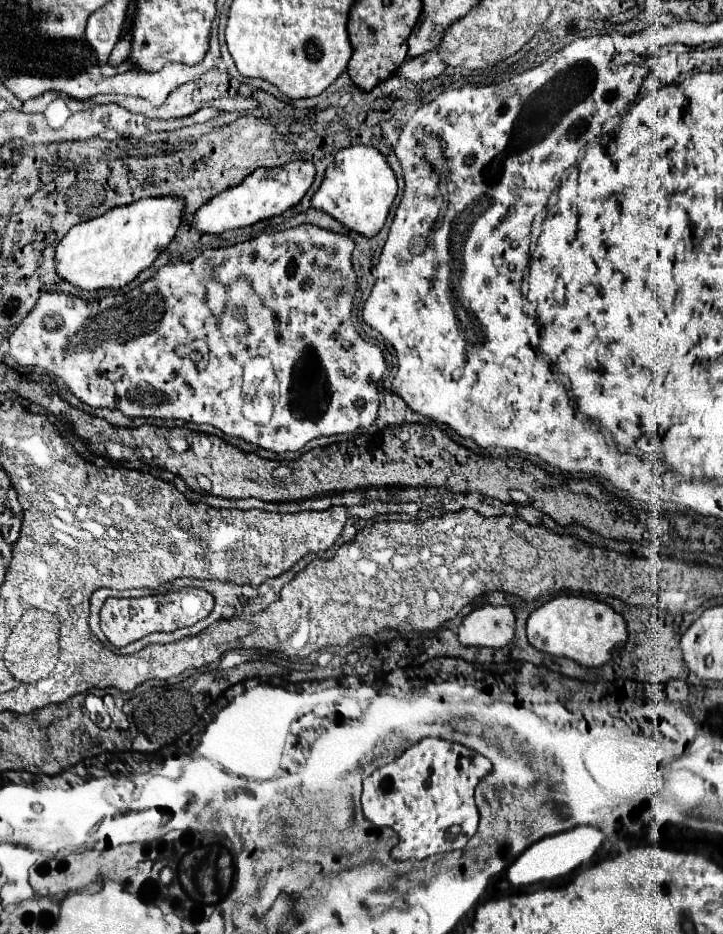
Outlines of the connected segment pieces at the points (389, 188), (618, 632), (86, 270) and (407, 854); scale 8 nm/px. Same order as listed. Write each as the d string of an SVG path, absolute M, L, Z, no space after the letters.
M355 145L341 149L335 155L333 163L327 167L321 187L311 199L311 207L331 215L343 227L349 227L359 235L373 237L385 225L395 195L397 195L397 179L387 159L375 147Z
M555 595L539 605L527 619L527 637L533 647L555 657L569 657L583 667L601 667L627 641L625 619L615 613L607 603L581 595Z
M165 195L165 197L151 197L151 199L139 199L135 203L129 203L125 207L113 207L101 217L95 217L91 221L75 225L59 243L57 255L55 255L55 269L61 279L67 279L71 285L85 289L85 291L97 291L97 289L119 289L131 283L141 271L145 271L157 255L167 249L167 245L177 235L181 221L183 221L183 209L185 201L181 197Z
M423 737L421 741L405 749L399 757L395 757L391 763L375 769L371 779L363 781L363 795L361 795L363 815L375 827L391 827L399 833L399 843L393 849L395 859L425 859L435 853L445 853L451 847L445 839L445 831L449 827L459 825L463 829L463 845L475 835L479 823L479 811L473 799L473 791L477 783L491 773L491 769L493 765L489 759L471 751L465 745L439 737Z

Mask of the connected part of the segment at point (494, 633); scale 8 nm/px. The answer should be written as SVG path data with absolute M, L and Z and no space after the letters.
M477 607L463 617L457 635L463 645L505 647L515 637L515 615L511 607Z

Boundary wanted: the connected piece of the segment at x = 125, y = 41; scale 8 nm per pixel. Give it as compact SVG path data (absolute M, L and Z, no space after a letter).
M134 21L131 22L131 28L123 39L117 42L108 60L108 64L116 66L124 61L131 50L131 32L134 26Z

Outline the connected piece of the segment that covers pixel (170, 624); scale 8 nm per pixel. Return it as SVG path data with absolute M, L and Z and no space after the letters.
M199 587L187 589L169 589L165 593L147 595L139 599L107 599L101 609L101 629L111 645L125 647L131 641L137 641L153 631L177 631L181 627L191 627L197 621L205 619L213 609L213 595Z

